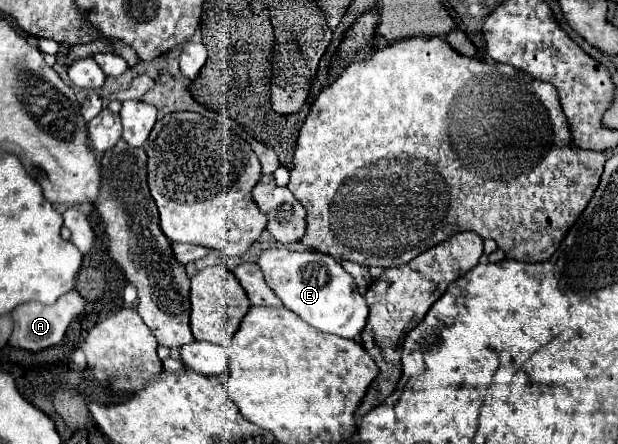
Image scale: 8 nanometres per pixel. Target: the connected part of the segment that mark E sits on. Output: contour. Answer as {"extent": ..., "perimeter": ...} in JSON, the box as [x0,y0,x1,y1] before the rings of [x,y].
{"extent":[258,249,368,339],"perimeter":[[[268,249],[260,255],[258,265],[270,289],[282,299],[284,307],[294,311],[300,319],[312,327],[340,335],[346,339],[356,339],[368,317],[366,299],[360,295],[354,279],[342,269],[342,265],[318,251],[288,251],[288,249]]]}

